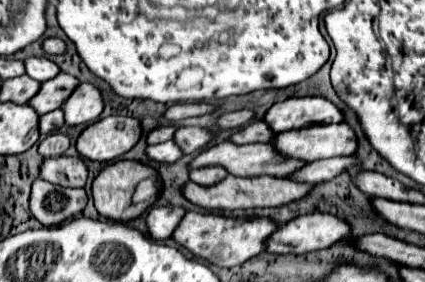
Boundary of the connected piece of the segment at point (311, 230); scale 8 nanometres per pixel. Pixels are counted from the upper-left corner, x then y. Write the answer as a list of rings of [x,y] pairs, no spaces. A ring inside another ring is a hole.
[[[322,213],[296,217],[266,239],[266,251],[276,255],[286,253],[310,253],[332,247],[340,239],[348,237],[350,229],[338,221],[338,217],[326,217]]]

